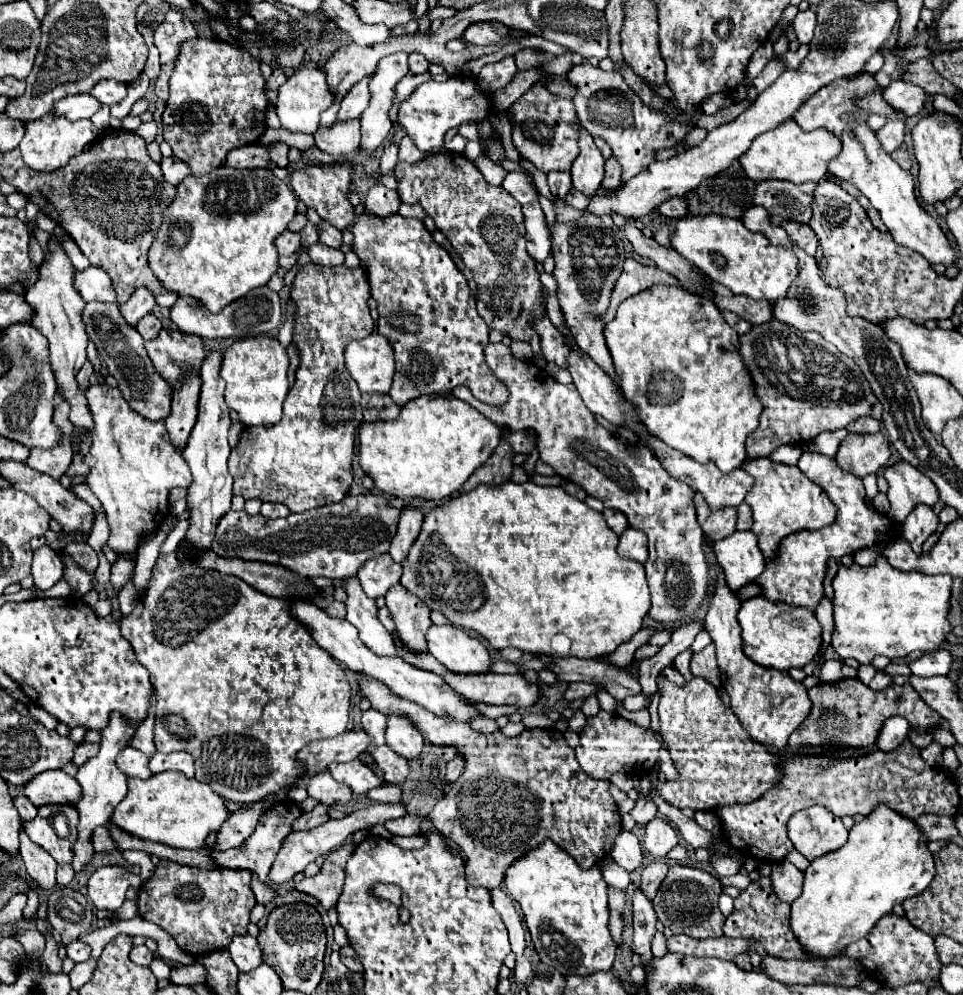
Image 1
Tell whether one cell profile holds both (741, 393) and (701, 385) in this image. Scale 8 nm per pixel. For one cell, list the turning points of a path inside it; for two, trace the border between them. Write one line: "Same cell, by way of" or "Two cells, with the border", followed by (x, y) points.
Same cell, by way of (745, 390)

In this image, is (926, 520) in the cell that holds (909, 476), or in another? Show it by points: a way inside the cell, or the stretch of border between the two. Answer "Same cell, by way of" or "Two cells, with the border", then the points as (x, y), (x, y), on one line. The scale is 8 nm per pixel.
Two cells, with the border (903, 524), (904, 519), (906, 519), (907, 516), (909, 516), (910, 511), (916, 505), (923, 503), (932, 506)

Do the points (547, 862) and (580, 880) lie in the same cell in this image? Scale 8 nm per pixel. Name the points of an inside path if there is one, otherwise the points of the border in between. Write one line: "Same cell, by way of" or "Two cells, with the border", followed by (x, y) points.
Same cell, by way of (564, 872)

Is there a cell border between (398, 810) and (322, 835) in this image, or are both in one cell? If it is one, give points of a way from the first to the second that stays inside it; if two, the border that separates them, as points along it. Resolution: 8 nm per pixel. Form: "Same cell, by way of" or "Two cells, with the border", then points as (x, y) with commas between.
Same cell, by way of (360, 822)

